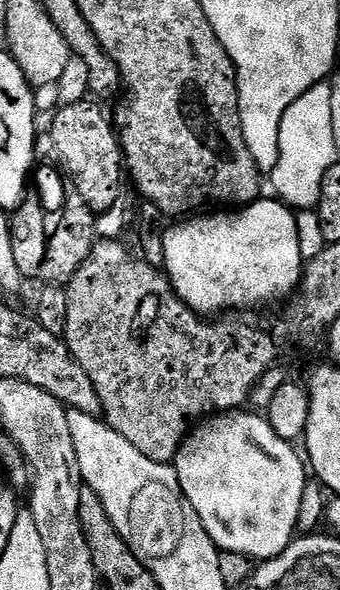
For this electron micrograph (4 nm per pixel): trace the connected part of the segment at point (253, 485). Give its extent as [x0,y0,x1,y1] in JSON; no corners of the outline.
[174,409,306,561]

